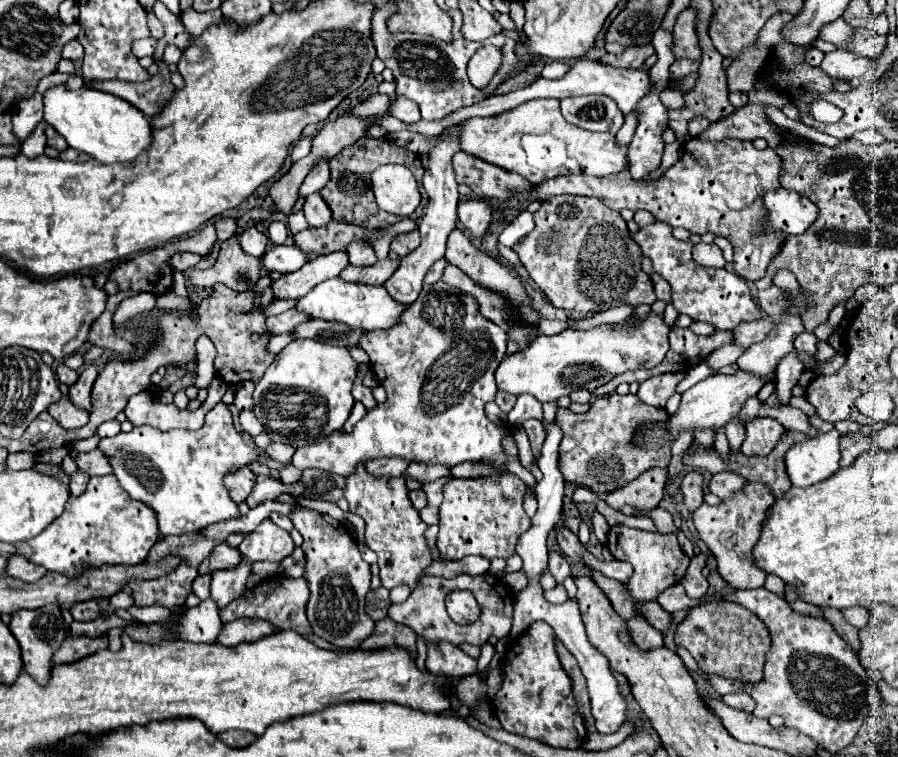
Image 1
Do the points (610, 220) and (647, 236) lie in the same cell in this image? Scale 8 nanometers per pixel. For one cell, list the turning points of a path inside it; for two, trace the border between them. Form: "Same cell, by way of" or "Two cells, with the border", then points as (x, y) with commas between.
Two cells, with the border (631, 234), (632, 239), (640, 246), (641, 252), (643, 253), (643, 257)

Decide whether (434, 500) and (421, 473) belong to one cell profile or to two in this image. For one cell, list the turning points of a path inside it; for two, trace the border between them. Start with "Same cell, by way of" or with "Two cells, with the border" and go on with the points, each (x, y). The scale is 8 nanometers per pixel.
Two cells, with the border (421, 484), (424, 484), (425, 482), (437, 481), (440, 477), (451, 475)

